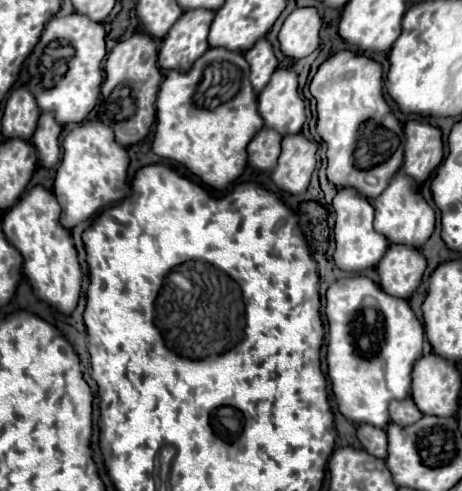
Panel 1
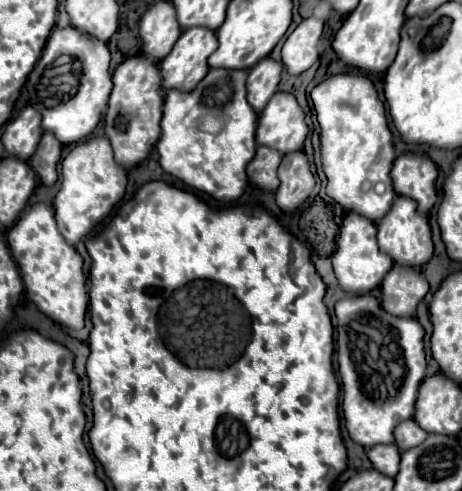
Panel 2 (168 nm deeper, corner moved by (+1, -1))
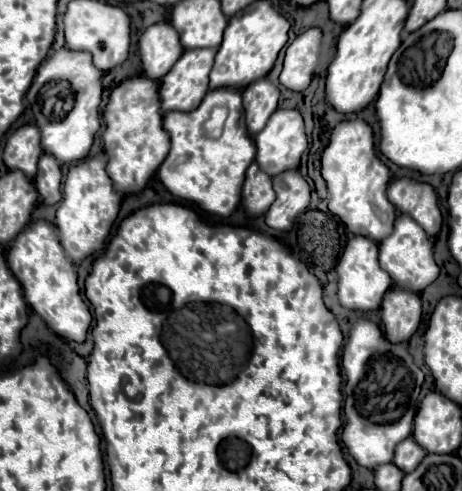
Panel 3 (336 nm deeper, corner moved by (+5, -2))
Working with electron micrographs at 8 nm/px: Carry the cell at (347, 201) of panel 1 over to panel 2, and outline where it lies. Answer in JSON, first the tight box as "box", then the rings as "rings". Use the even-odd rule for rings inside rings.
{"box":[333,213,393,295],"rings":[[[347,213],[337,237],[337,251],[333,255],[333,269],[341,289],[345,293],[367,295],[381,285],[383,277],[389,273],[391,267],[393,267],[393,261],[387,255],[381,255],[381,249],[377,247],[375,223],[357,213]]]}

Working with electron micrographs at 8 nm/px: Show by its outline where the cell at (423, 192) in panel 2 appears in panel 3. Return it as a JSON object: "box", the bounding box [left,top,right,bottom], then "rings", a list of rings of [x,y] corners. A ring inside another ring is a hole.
{"box":[387,178,441,238],"rings":[[[397,178],[387,188],[389,202],[411,216],[433,238],[441,230],[441,212],[437,206],[437,194],[431,184],[413,178]]]}

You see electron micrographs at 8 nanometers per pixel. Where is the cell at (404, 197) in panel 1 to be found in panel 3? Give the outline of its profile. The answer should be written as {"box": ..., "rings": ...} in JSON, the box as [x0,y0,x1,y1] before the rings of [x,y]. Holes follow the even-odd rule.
{"box":[379,214,439,292],"rings":[[[399,214],[395,218],[393,232],[385,240],[379,242],[379,264],[391,276],[393,286],[399,286],[399,288],[405,288],[411,292],[421,292],[439,274],[439,266],[435,264],[435,258],[433,258],[431,238],[413,218],[405,216],[405,214]]]}

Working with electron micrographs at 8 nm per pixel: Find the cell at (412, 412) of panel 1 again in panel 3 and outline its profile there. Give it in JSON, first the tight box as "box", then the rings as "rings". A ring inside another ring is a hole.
{"box":[393,436,427,474],"rings":[[[409,436],[409,440],[403,440],[401,444],[397,444],[397,452],[395,452],[393,464],[407,474],[407,472],[415,470],[415,466],[423,460],[425,454],[427,454],[425,448],[421,448],[421,446],[413,440],[413,436]]]}

